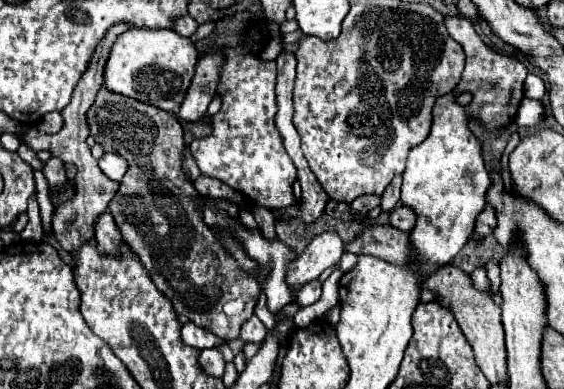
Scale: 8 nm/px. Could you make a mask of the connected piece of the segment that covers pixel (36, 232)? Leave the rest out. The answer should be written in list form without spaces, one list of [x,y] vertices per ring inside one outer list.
[[[32,197],[30,199],[30,203],[28,203],[28,217],[30,217],[30,221],[28,221],[28,225],[26,225],[26,229],[20,233],[20,239],[22,241],[28,241],[28,243],[40,243],[42,239],[44,239],[44,231],[42,231],[42,221],[40,221],[40,211],[38,211],[38,201],[36,201],[36,197]]]

